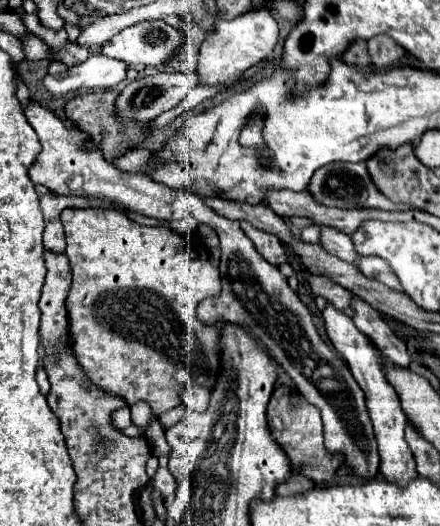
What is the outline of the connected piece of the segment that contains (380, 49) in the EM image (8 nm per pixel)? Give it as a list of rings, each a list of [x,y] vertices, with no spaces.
[[[390,36],[370,38],[368,52],[376,70],[388,70],[394,62],[398,62],[404,56],[404,48],[398,46]]]

